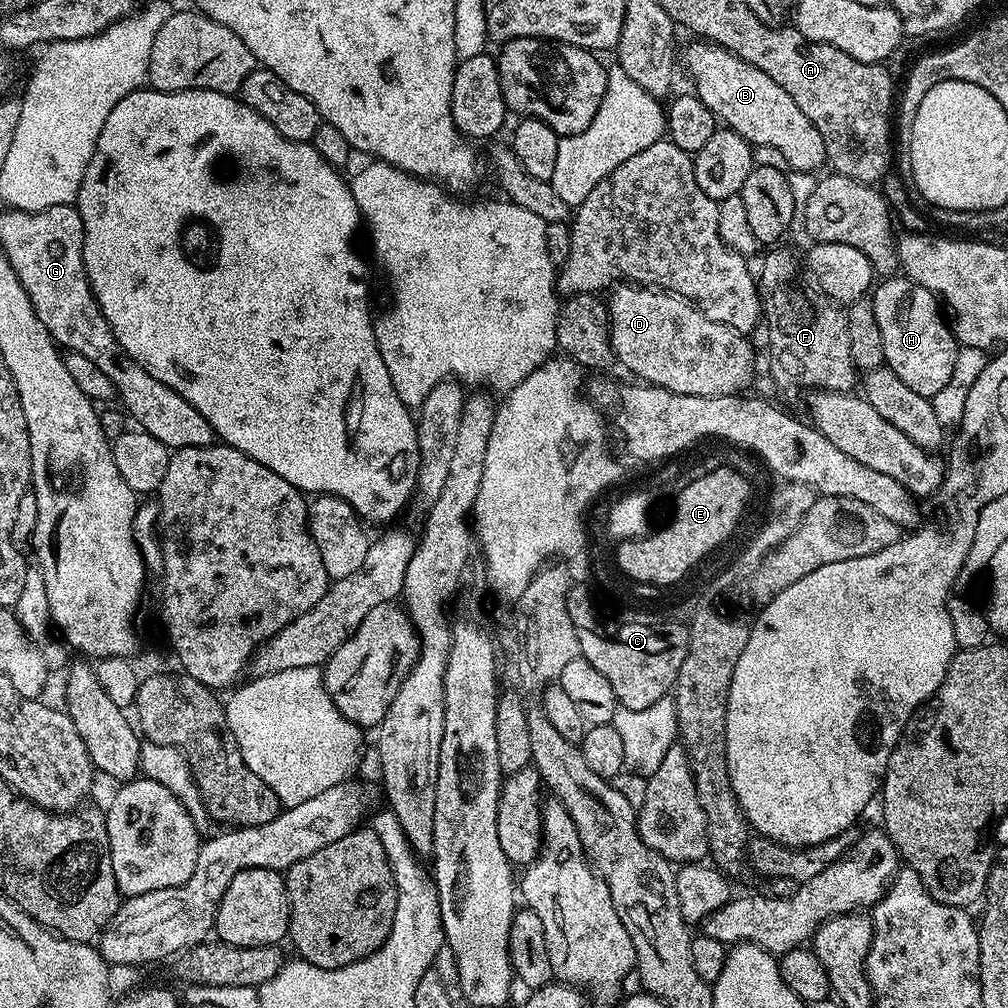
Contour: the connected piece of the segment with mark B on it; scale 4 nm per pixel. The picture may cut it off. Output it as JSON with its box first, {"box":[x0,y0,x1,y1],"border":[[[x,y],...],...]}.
{"box":[682,43,828,174],"border":[[[696,43],[700,44],[690,45],[685,52],[683,49],[682,64],[683,67],[684,64],[688,67],[688,76],[692,79],[693,86],[696,87],[693,88],[694,95],[714,113],[721,125],[733,128],[753,146],[778,150],[778,154],[782,154],[782,158],[786,158],[788,168],[792,172],[812,174],[815,173],[815,168],[825,167],[828,155],[826,154],[826,142],[822,142],[822,134],[818,134],[814,122],[810,122],[810,118],[806,118],[806,114],[802,114],[802,110],[798,110],[794,98],[790,98],[790,94],[786,94],[786,90],[782,90],[782,86],[778,86],[778,82],[774,82],[774,78],[762,74],[762,70],[758,70],[758,66],[740,60],[734,53],[721,48],[719,44]]]}

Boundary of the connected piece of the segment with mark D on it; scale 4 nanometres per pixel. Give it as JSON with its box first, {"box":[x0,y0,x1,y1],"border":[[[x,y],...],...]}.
{"box":[606,282,752,396],"border":[[[624,282],[619,286],[613,287],[610,295],[612,297],[607,297],[606,305],[608,308],[609,338],[612,342],[613,354],[618,361],[619,367],[629,368],[636,375],[633,377],[637,381],[643,382],[648,386],[665,388],[671,392],[686,394],[687,396],[735,396],[743,393],[747,389],[744,387],[752,380],[752,344],[748,341],[751,339],[745,333],[736,332],[730,326],[722,326],[718,322],[710,322],[710,318],[706,318],[706,314],[699,312],[691,300],[687,300],[685,296],[678,295],[677,292],[666,292],[647,286],[637,286]]]}

